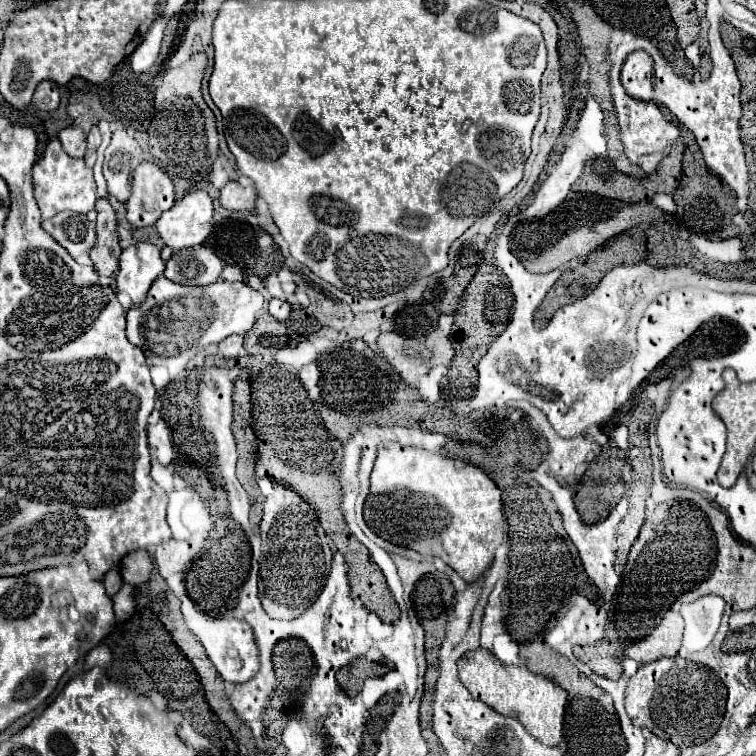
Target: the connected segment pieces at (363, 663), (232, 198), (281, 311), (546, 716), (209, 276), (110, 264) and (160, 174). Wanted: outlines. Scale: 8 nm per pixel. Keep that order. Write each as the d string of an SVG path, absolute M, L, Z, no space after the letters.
M357 659L349 667L339 669L339 679L337 681L339 681L341 689L349 697L355 697L363 689L365 679L369 679L369 677L381 677L381 675L385 675L391 669L393 669L393 665L389 661L385 661L385 663L373 663L369 659Z
M229 181L219 193L219 205L227 211L255 211L257 191L255 187L241 187L237 181Z
M271 299L271 301L269 301L269 313L271 313L277 321L287 321L287 319L289 319L289 313L291 313L291 307L289 307L287 301Z
M485 649L469 651L459 659L459 679L475 699L487 703L505 717L517 719L539 743L547 743L549 747L561 743L567 691L551 679L535 675L523 665L505 665Z
M199 245L193 249L177 251L167 261L163 275L179 285L209 285L219 279L221 271L223 261L213 251Z
M97 199L97 241L91 247L89 257L99 275L113 275L119 269L121 247L117 241L117 221L115 211L107 199Z
M143 161L133 173L133 193L127 201L127 219L135 227L153 225L175 201L171 177L155 163Z

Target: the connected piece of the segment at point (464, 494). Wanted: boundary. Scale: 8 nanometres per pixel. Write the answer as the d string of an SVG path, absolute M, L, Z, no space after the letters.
M393 441L377 451L365 521L385 541L441 557L467 583L483 577L507 533L501 491L483 469Z

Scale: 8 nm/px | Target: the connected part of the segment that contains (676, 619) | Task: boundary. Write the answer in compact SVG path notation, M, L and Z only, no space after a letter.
M667 611L659 625L641 641L631 643L623 653L637 663L651 663L661 657L675 657L681 647L683 617L675 611Z

